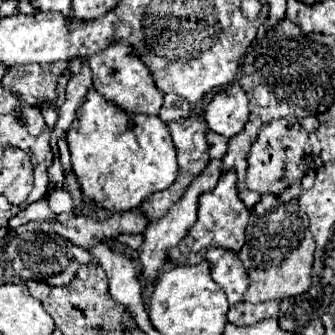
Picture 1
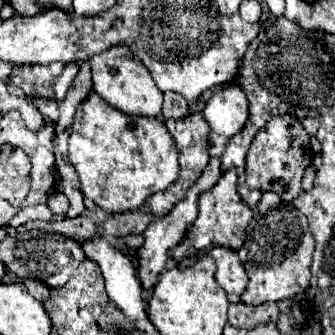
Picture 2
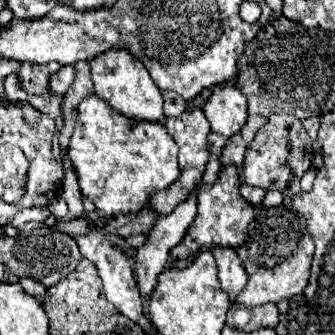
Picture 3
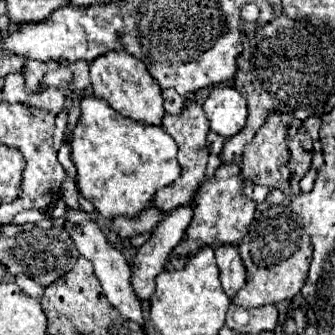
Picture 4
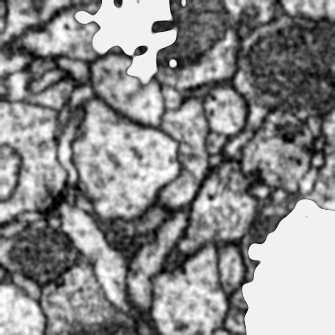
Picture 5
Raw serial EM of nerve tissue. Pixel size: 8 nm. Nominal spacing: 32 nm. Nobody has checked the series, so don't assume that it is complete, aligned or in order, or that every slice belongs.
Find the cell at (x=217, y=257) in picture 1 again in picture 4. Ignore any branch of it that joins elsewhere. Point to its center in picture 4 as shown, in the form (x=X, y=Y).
(x=233, y=275)

